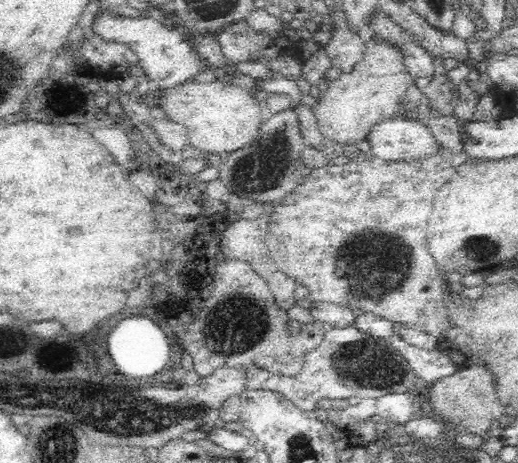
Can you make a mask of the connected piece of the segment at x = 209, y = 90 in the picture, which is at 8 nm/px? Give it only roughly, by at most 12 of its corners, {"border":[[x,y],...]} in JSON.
{"border":[[217,79],[161,90],[193,147],[224,156],[256,138],[265,109]]}

